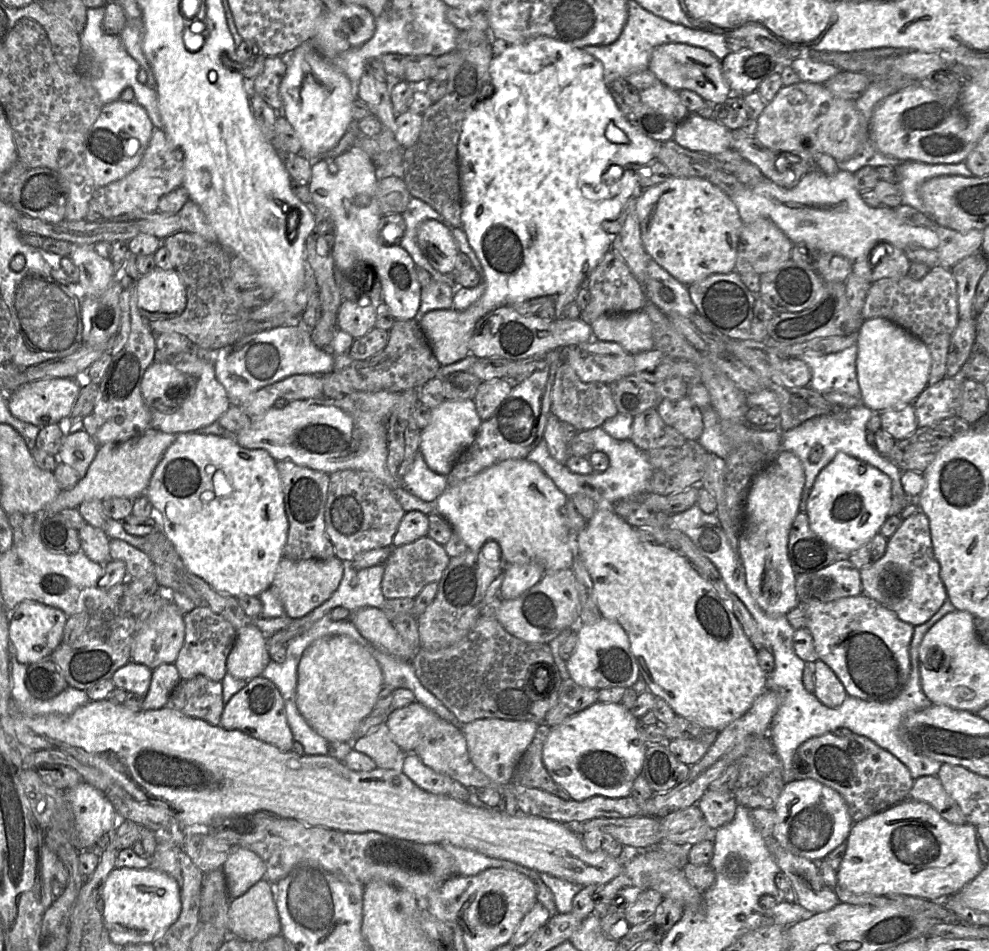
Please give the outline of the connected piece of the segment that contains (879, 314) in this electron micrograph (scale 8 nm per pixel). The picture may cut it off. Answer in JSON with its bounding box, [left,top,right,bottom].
[861,267,959,385]

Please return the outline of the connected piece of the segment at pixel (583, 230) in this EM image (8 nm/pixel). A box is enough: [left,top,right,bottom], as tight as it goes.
[419,37,659,365]

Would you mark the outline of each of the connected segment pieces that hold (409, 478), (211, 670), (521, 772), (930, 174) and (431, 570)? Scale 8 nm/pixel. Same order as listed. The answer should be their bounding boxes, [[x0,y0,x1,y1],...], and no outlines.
[[402,450,447,502],[175,604,236,681],[513,723,570,799],[896,162,971,214],[382,535,450,599]]

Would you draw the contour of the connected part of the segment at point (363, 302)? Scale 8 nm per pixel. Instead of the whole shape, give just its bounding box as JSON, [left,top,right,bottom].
[338,298,377,339]

